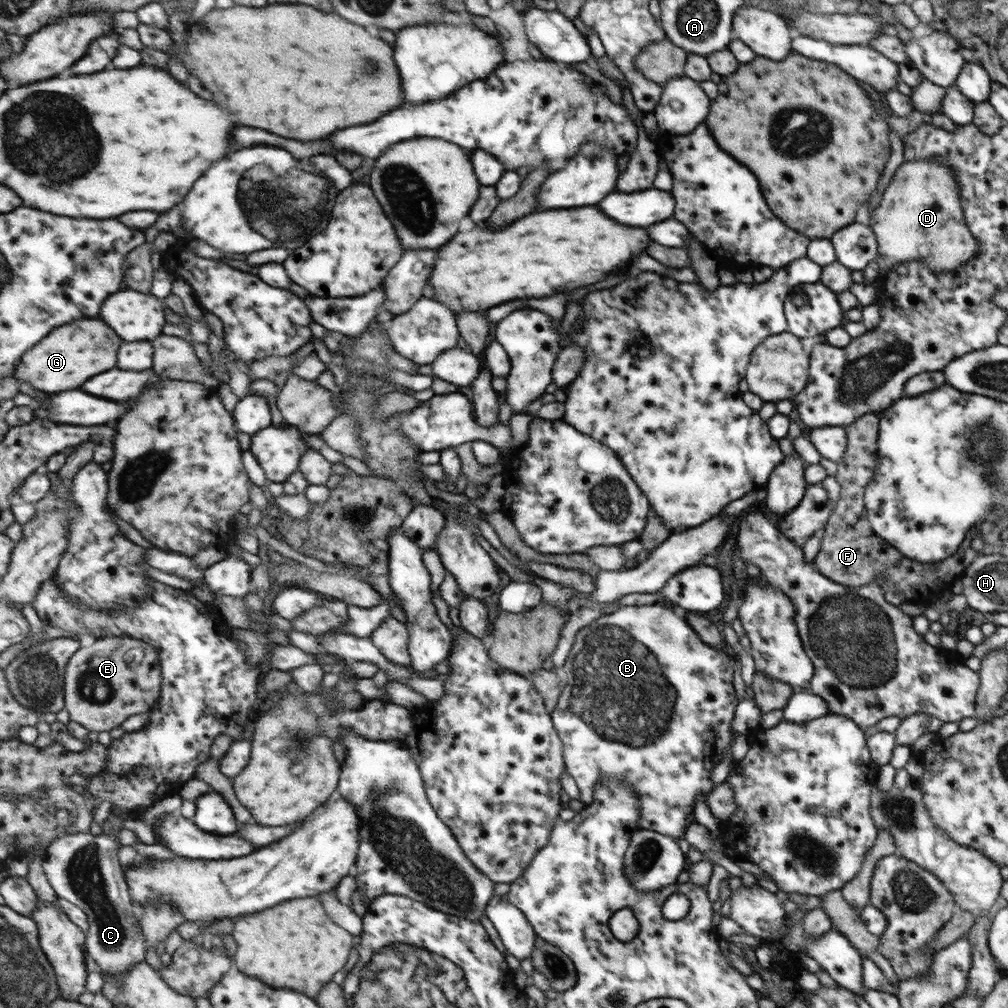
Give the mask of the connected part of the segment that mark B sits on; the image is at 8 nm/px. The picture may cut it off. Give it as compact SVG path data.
M655 604L636 606L636 607L619 607L614 612L602 614L597 619L580 628L574 636L571 648L567 658L562 666L565 672L565 686L562 694L558 696L557 704L551 710L551 716L554 719L554 727L558 736L561 738L564 747L564 759L566 760L567 774L573 778L579 790L579 802L591 804L594 787L608 774L618 780L624 780L634 794L638 804L638 817L635 824L639 829L645 829L658 832L659 834L681 839L684 833L685 825L692 818L692 808L694 798L701 795L704 800L706 794L713 788L714 784L708 779L710 770L721 760L724 755L723 750L732 744L732 734L729 732L729 725L733 718L733 711L737 706L737 696L731 686L731 660L725 650L711 648L703 644L695 631L679 616L675 616L671 610L655 606Z

